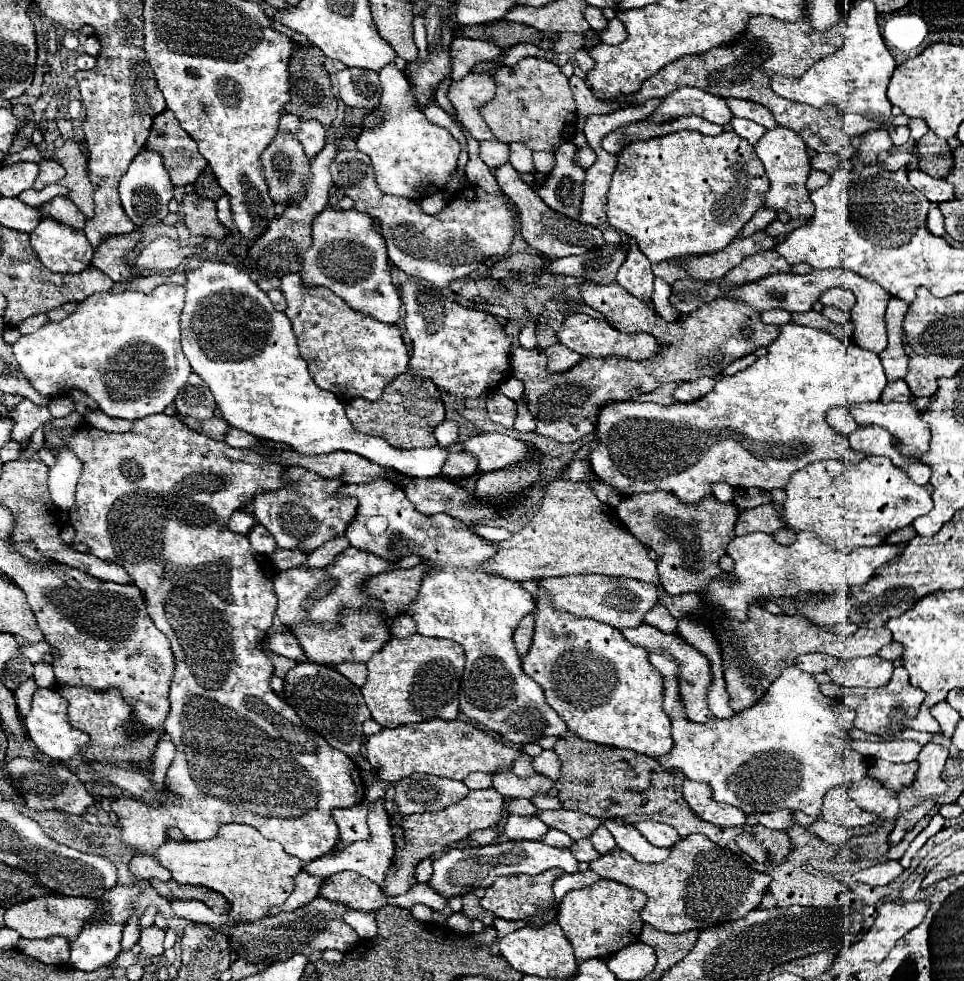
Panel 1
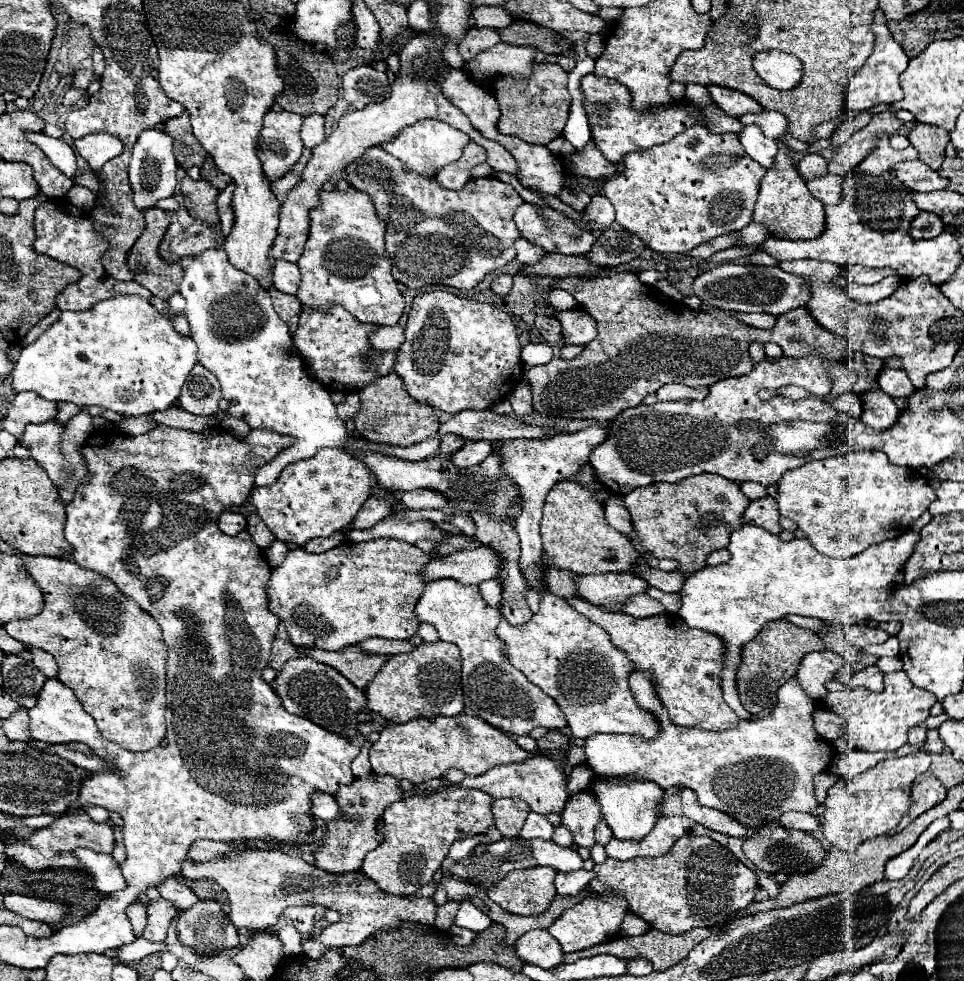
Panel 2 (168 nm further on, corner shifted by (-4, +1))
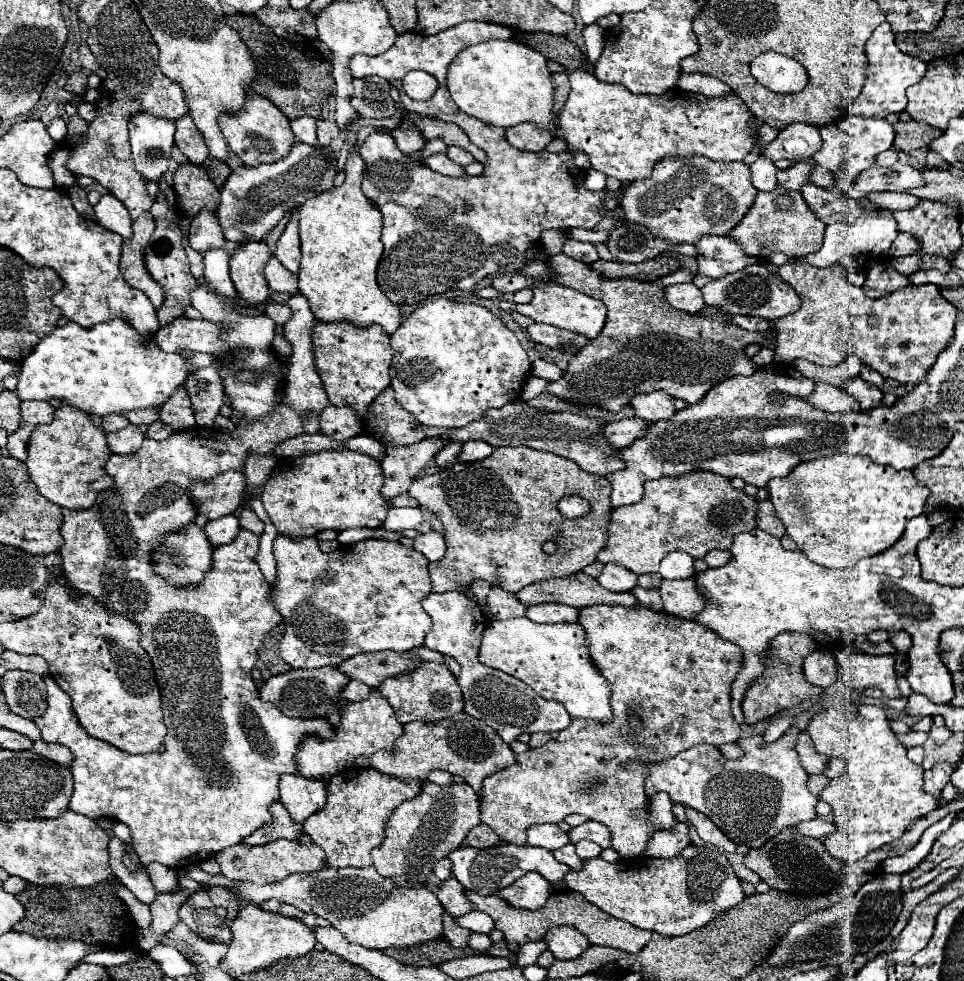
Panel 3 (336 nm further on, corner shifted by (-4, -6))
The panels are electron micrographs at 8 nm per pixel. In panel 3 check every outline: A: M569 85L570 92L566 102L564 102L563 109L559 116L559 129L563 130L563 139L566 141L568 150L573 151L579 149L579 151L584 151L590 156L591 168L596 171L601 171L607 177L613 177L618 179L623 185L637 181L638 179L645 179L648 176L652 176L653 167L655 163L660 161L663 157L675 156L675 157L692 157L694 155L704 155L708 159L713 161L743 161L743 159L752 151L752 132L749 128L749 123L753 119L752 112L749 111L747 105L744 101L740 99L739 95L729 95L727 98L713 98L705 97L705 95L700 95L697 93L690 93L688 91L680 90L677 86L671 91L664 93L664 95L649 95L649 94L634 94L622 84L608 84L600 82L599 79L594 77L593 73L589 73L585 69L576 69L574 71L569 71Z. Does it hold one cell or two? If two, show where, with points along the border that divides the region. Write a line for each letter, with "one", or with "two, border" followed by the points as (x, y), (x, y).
A: one

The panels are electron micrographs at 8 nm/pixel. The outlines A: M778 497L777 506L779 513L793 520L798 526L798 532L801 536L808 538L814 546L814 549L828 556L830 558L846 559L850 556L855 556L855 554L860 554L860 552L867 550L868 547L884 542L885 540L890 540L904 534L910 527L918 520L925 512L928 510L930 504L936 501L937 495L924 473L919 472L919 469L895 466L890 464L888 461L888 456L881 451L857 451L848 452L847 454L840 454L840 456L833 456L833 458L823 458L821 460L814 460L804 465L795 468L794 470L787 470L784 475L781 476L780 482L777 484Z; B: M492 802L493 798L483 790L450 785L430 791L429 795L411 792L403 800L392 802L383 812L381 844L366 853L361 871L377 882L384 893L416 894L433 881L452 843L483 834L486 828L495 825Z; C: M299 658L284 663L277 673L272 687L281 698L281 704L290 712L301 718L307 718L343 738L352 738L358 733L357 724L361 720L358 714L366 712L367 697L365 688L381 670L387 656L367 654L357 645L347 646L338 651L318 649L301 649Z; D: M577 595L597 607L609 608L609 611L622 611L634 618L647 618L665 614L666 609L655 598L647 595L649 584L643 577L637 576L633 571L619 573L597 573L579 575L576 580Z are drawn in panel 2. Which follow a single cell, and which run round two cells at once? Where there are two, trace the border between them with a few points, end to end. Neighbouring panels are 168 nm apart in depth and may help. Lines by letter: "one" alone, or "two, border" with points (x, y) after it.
A: one
B: one
C: two, border (302, 654), (310, 655), (317, 661), (331, 665), (363, 692)
D: two, border (646, 593), (641, 592), (632, 595), (622, 605), (621, 610)

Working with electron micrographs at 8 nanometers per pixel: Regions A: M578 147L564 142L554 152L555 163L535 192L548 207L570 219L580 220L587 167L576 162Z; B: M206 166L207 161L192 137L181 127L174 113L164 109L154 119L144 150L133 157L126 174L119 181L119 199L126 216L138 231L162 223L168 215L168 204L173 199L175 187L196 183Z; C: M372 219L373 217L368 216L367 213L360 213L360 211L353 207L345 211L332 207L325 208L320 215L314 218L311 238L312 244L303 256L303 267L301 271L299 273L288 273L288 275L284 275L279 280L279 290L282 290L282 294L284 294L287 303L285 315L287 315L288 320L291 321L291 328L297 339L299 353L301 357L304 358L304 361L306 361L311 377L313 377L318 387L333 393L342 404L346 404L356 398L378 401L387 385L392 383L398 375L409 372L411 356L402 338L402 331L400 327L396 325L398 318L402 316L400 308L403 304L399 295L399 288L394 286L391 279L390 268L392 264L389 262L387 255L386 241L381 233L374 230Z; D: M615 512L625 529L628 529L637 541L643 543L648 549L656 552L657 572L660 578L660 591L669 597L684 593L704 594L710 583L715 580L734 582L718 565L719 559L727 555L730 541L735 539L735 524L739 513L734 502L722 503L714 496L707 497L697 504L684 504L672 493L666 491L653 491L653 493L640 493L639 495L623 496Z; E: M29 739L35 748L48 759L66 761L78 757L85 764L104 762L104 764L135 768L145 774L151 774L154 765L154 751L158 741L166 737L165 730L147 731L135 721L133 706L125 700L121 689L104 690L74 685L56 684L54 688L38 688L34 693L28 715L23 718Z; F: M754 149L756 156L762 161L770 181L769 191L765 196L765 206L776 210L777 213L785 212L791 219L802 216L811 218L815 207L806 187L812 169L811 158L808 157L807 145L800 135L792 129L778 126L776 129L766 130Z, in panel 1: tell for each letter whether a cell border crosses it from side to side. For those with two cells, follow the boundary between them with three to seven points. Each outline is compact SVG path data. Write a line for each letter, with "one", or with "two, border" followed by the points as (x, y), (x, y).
A: one
B: two, border (144, 150), (150, 149), (160, 155), (163, 166), (167, 170), (170, 182), (174, 187)
C: two, border (299, 273), (307, 284), (322, 285), (331, 289), (352, 308), (383, 322), (395, 324)
D: one
E: two, border (52, 688), (66, 702), (68, 721), (89, 738), (87, 743), (76, 752), (77, 756)
F: one

